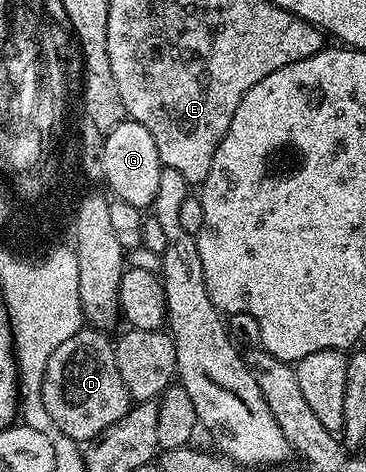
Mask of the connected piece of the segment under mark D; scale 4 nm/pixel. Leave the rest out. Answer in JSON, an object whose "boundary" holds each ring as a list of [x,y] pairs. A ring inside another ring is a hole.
{"boundary":[[[92,326],[82,327],[81,331],[71,334],[67,342],[63,342],[47,360],[47,370],[43,374],[43,406],[47,406],[47,414],[51,414],[51,422],[64,434],[78,442],[92,442],[100,436],[107,426],[119,422],[123,414],[127,414],[131,407],[129,391],[123,386],[123,378],[119,378],[119,366],[115,362],[113,353],[114,341],[108,340],[104,331]]]}

